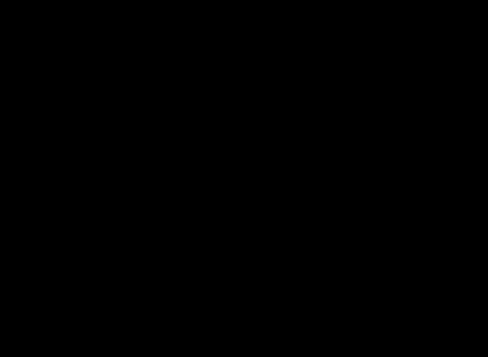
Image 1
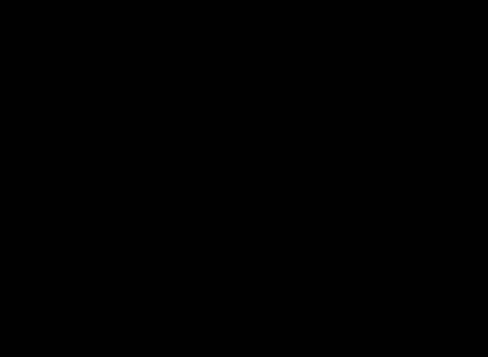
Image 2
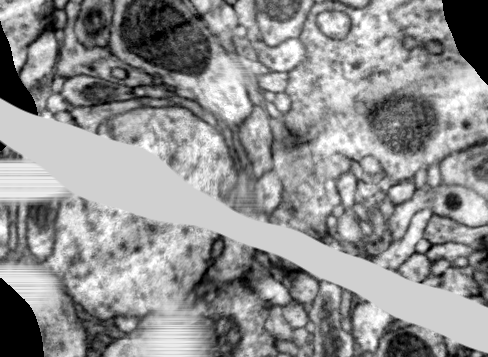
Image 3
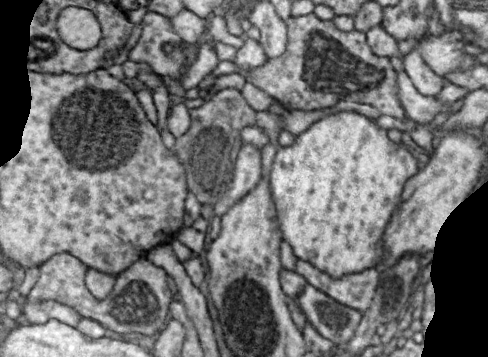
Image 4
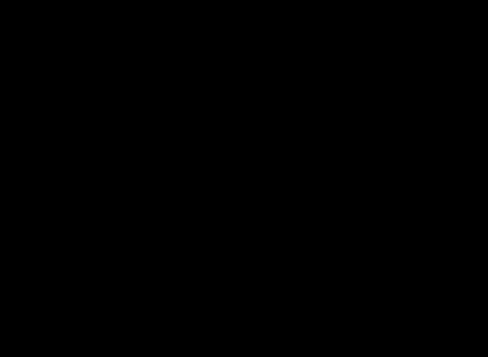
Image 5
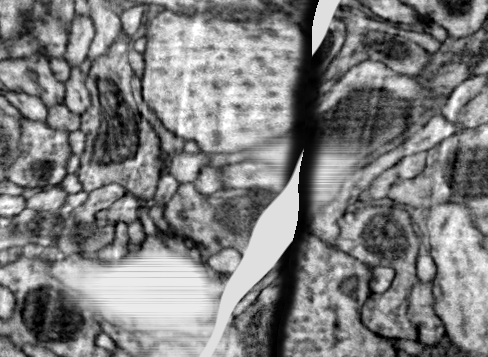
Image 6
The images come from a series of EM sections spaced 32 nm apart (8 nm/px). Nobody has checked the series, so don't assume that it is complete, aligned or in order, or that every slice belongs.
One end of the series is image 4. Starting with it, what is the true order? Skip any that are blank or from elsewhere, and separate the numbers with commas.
4, 6, 3

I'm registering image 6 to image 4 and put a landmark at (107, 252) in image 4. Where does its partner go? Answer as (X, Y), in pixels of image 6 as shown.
(346, 280)

